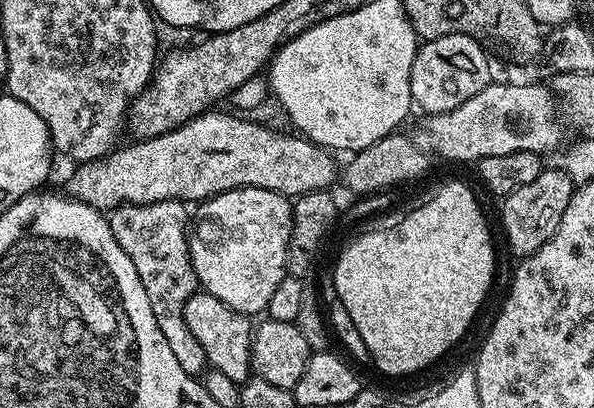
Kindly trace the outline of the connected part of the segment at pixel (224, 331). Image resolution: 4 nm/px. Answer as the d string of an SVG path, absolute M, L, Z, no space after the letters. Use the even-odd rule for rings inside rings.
M198 291L187 299L183 307L183 319L187 323L187 331L197 337L203 347L205 360L214 370L227 375L236 383L244 383L251 376L249 352L253 342L254 326L249 325L250 318L243 313L236 313L231 307L224 305L209 293Z

